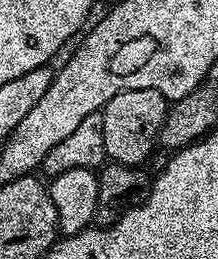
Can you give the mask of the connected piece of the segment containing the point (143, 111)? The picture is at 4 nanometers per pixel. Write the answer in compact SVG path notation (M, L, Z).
M127 89L114 95L114 99L107 101L102 110L105 158L117 165L143 166L152 148L157 148L160 128L169 108L164 96L153 89Z

